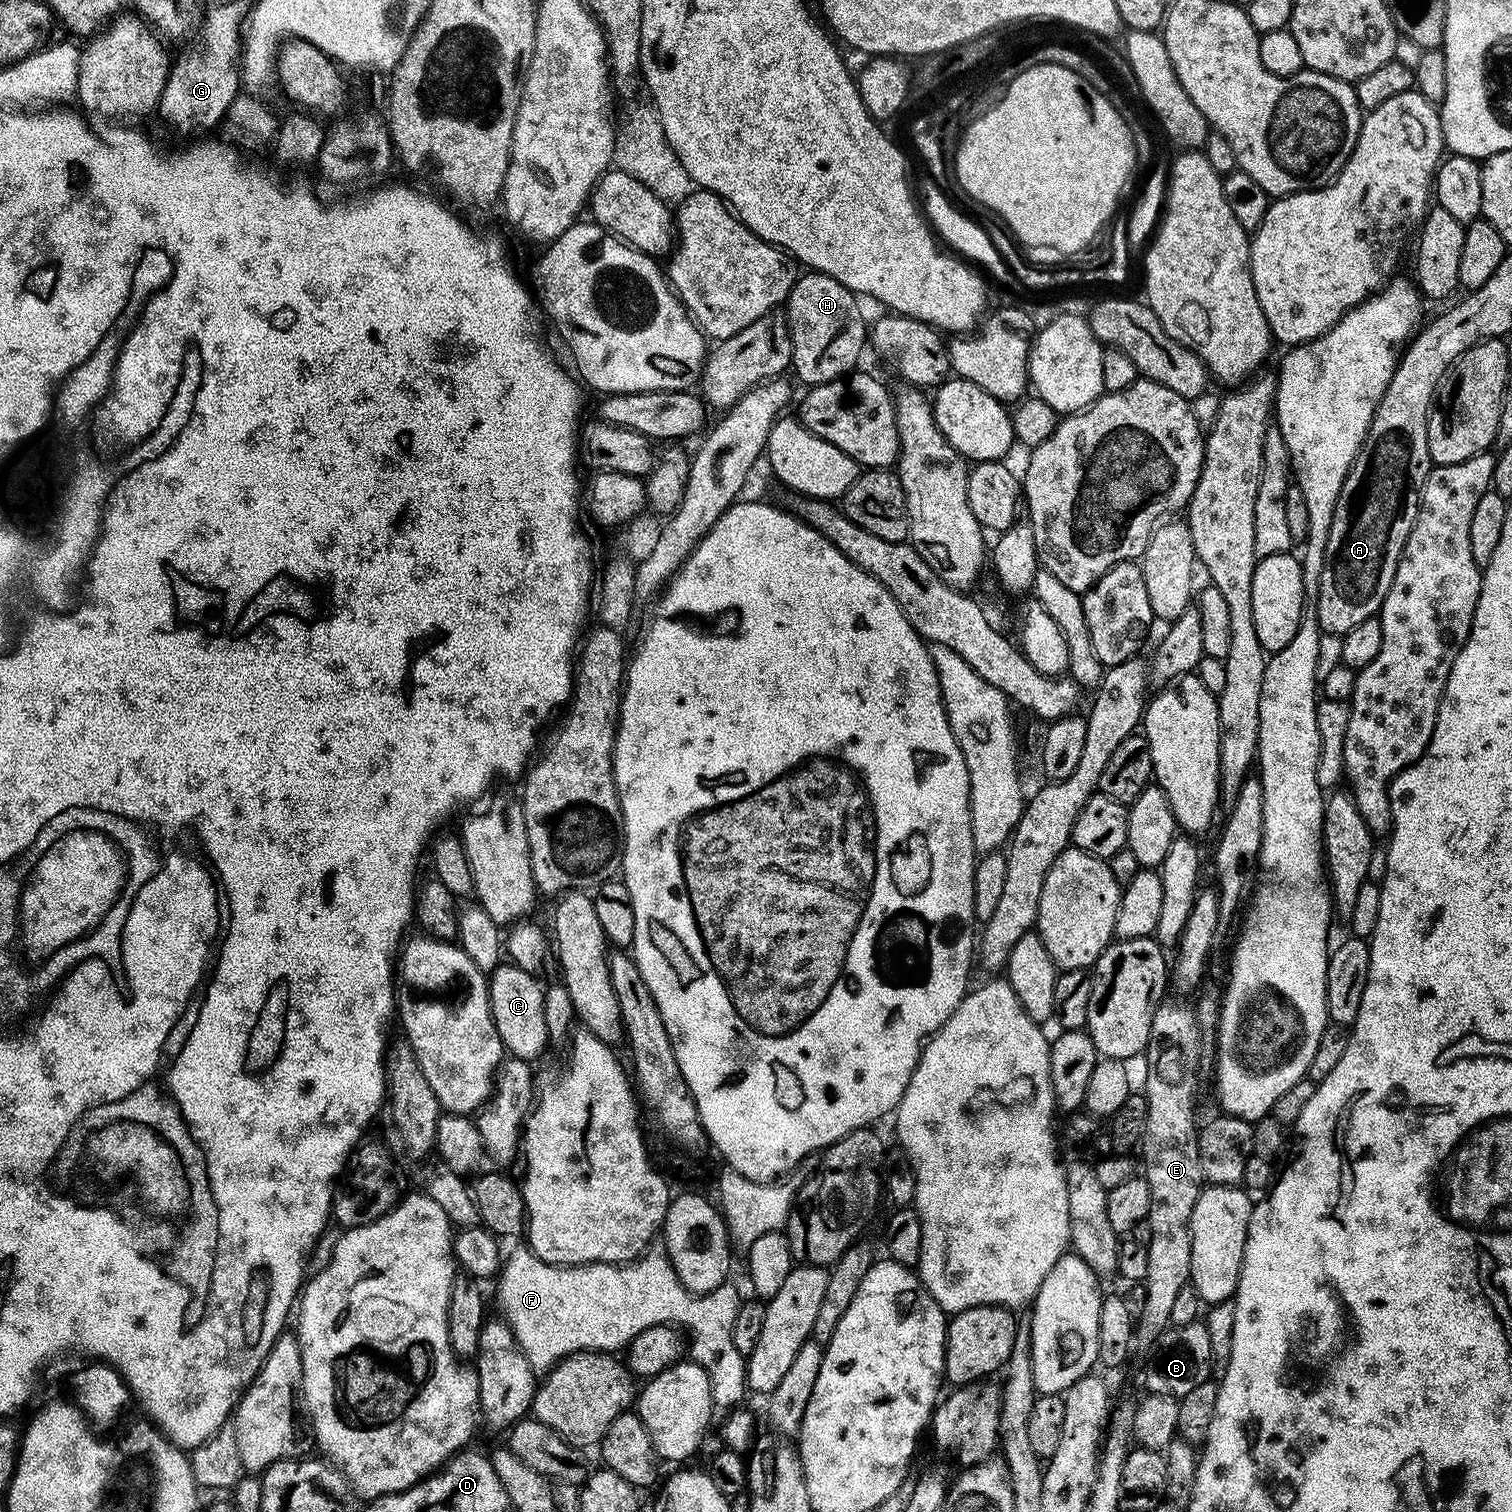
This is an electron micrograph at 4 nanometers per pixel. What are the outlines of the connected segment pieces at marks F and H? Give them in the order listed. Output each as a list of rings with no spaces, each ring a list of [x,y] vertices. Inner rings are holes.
[[[521,1246],[511,1254],[509,1260],[507,1257],[498,1278],[498,1300],[504,1312],[502,1314],[505,1323],[516,1335],[524,1357],[537,1374],[547,1373],[573,1352],[623,1349],[640,1331],[648,1327],[669,1324],[684,1330],[689,1328],[692,1334],[691,1347],[692,1344],[696,1347],[691,1359],[700,1364],[710,1378],[713,1405],[717,1409],[734,1409],[743,1401],[740,1399],[743,1398],[744,1392],[749,1391],[746,1357],[738,1354],[732,1337],[734,1318],[738,1318],[742,1296],[735,1292],[736,1288],[732,1282],[720,1284],[712,1292],[693,1294],[681,1283],[665,1249],[656,1247],[645,1252],[639,1260],[622,1265],[557,1266],[542,1262],[534,1256],[530,1248]]]
[[[808,270],[797,279],[792,288],[791,295],[788,297],[787,307],[792,307],[790,313],[790,329],[792,335],[792,370],[806,386],[813,384],[825,384],[834,381],[853,371],[861,354],[862,348],[866,346],[868,340],[868,324],[864,322],[860,308],[856,302],[857,295],[833,276],[828,276],[824,272]]]

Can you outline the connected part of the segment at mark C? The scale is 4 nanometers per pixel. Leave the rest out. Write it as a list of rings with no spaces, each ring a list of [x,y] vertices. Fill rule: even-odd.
[[[501,962],[487,977],[488,998],[492,1003],[492,1021],[496,1024],[500,1041],[513,1057],[529,1062],[535,1061],[535,1056],[543,1054],[550,1035],[544,1013],[545,989],[534,976],[531,971],[516,964]]]

